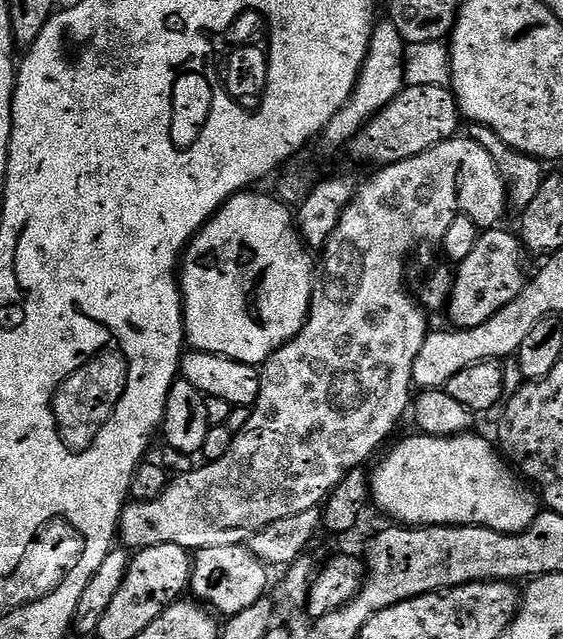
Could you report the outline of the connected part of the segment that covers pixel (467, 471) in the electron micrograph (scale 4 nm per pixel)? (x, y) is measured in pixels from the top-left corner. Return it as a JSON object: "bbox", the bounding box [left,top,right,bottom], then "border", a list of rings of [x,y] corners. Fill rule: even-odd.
{"bbox":[370,431,541,533],"border":[[[475,431],[460,433],[458,437],[428,437],[426,435],[414,435],[407,437],[400,445],[395,445],[391,449],[391,454],[376,467],[375,473],[370,474],[371,479],[371,500],[374,508],[379,508],[381,512],[388,513],[392,517],[392,522],[402,523],[407,527],[426,527],[428,525],[483,525],[486,529],[501,531],[502,533],[520,533],[525,531],[539,518],[541,512],[541,501],[536,490],[530,484],[521,480],[520,474],[516,472],[510,464],[505,463],[500,450],[494,444],[491,445],[483,437],[478,437]]]}

